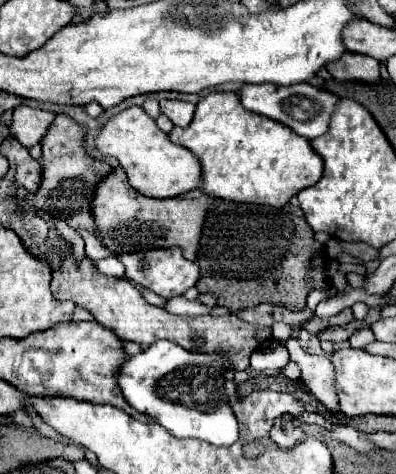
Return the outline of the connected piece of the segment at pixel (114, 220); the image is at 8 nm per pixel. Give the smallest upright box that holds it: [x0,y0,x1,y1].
[93,168,209,260]

